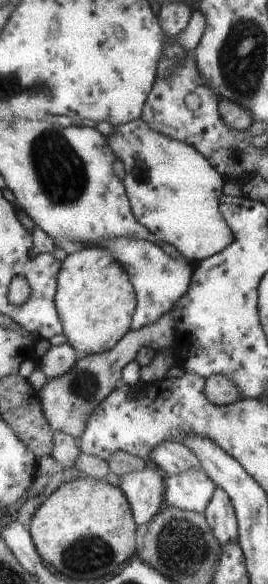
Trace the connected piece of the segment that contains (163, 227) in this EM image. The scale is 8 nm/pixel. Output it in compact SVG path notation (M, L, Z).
M142 118L116 126L114 133L106 139L112 151L119 153L119 160L124 164L123 184L134 217L152 235L175 247L191 264L221 252L233 242L233 233L219 210L219 198L223 195L223 185L227 180L200 152L188 144L155 132Z

